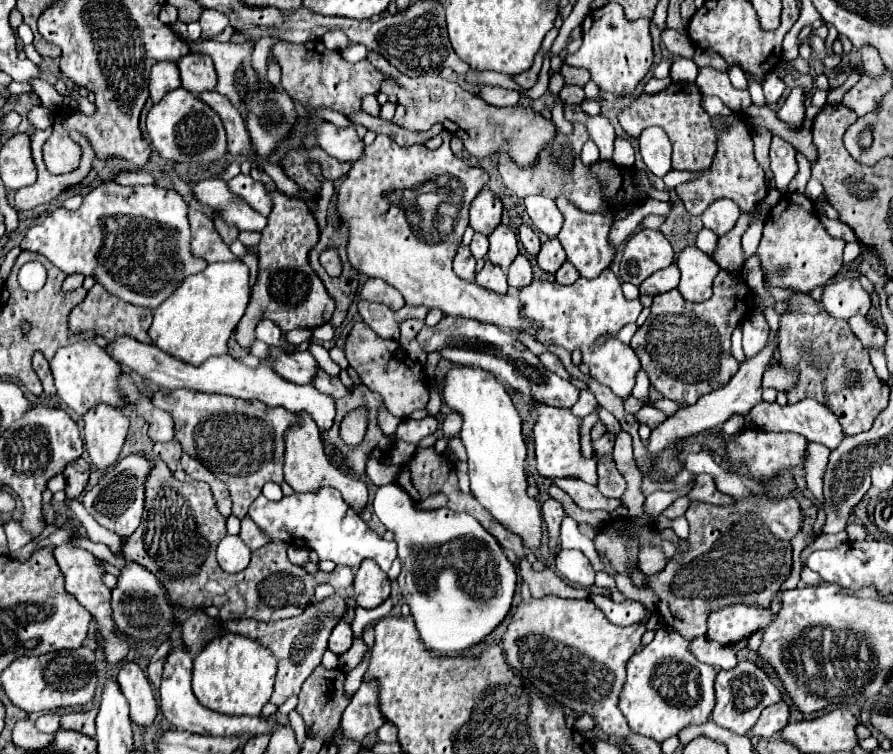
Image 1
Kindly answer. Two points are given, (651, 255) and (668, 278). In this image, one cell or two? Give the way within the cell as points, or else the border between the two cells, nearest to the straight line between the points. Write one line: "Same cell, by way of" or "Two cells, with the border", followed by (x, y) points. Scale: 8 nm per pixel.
Two cells, with the border (639, 287), (652, 274), (668, 268), (668, 266), (676, 262)

